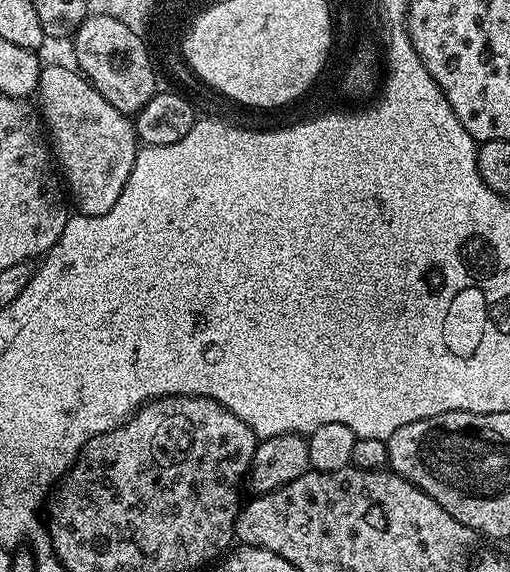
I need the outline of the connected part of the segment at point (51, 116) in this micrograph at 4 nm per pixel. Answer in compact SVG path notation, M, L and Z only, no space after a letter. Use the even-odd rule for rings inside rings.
M47 64L40 68L37 98L39 97L40 101L38 104L41 106L41 117L49 130L49 141L53 146L58 168L65 178L66 188L73 198L74 208L90 217L105 215L105 211L109 211L109 207L117 203L117 195L121 195L129 179L129 171L133 171L137 152L135 126L132 118L128 114L117 111L117 107L113 107L113 103L106 101L82 73L74 68L71 69L66 69L63 65Z

